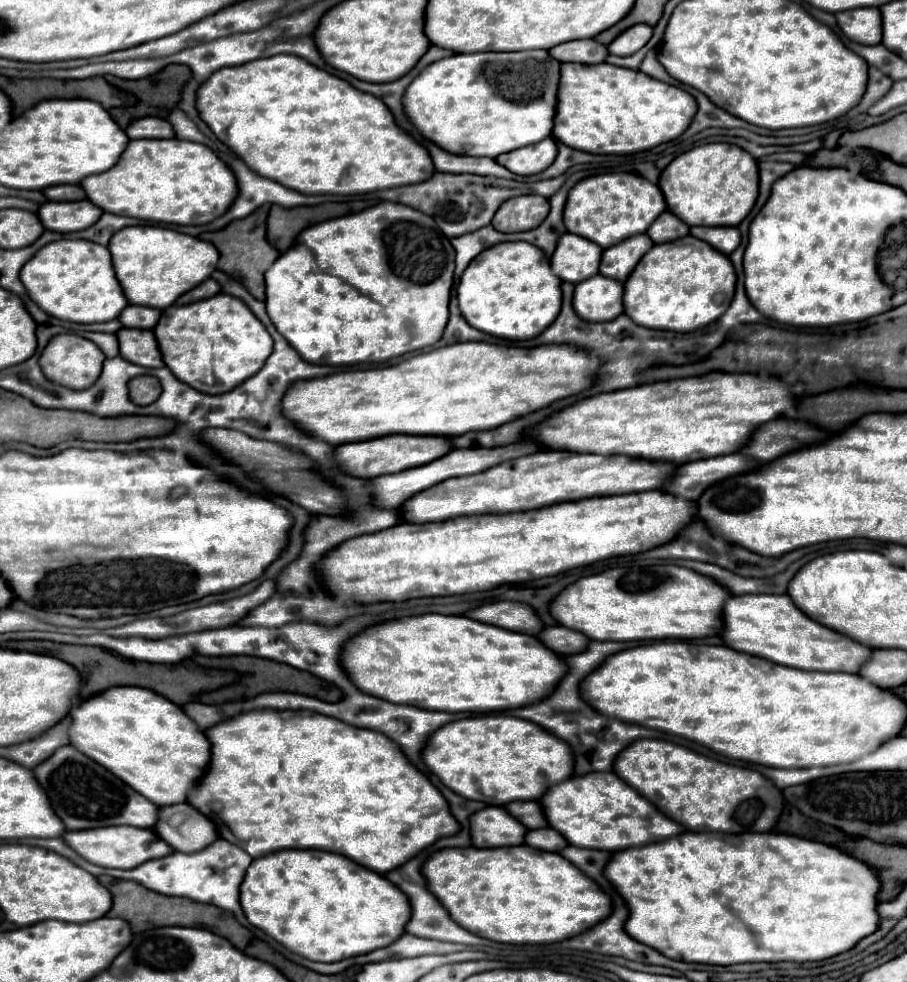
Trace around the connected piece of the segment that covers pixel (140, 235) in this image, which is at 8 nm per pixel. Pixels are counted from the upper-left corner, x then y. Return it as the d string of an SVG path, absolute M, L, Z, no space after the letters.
M161 226L123 228L111 238L109 250L113 256L117 280L121 282L129 302L159 310L169 308L175 298L205 282L213 274L219 260L219 252L211 242Z

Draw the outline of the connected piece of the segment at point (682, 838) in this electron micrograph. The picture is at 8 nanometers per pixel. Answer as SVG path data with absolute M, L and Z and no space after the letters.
M681 832L675 838L667 838L657 844L647 844L631 850L619 850L607 862L603 876L615 886L615 890L623 896L629 918L625 922L627 934L631 934L637 942L643 942L663 956L683 962L807 962L807 960L825 960L837 956L849 948L853 948L861 938L875 932L879 926L877 906L877 892L879 892L879 878L871 866L865 862L833 848L823 842L805 840L791 834L775 834L775 832L743 832L743 834L711 834L711 832Z

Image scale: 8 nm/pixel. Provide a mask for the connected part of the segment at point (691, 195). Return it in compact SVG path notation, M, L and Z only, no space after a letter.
M705 144L677 156L661 174L659 188L665 194L669 212L679 216L689 226L737 226L755 206L759 194L757 160L735 144Z

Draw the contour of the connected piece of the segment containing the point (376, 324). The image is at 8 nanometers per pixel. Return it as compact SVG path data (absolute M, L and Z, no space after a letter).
M381 202L359 214L325 220L325 222L305 228L297 236L295 244L269 266L269 270L265 274L265 284L267 284L265 302L267 302L267 312L269 312L275 328L287 338L287 342L291 342L291 346L295 346L299 356L305 358L307 362L321 360L323 364L329 364L329 366L379 364L379 362L387 362L389 358L397 358L407 352L415 352L415 350L433 346L443 336L443 330L449 320L449 298L451 298L453 274L455 274L455 252L453 252L453 246L449 244L449 240L435 226L435 220L409 206L403 206L397 202Z

